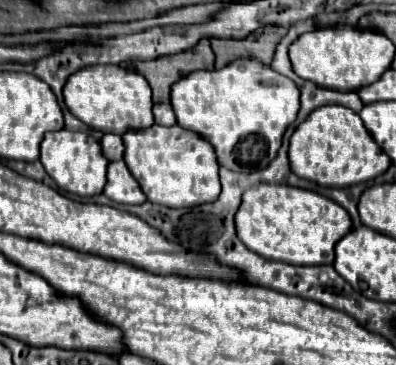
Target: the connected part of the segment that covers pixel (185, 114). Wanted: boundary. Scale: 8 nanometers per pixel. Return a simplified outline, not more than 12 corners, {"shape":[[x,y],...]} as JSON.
{"shape":[[240,58],[172,86],[182,128],[248,174],[276,158],[300,90]]}

